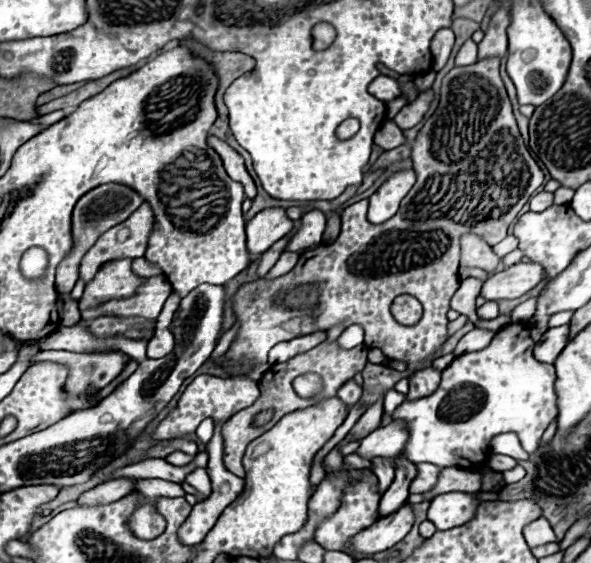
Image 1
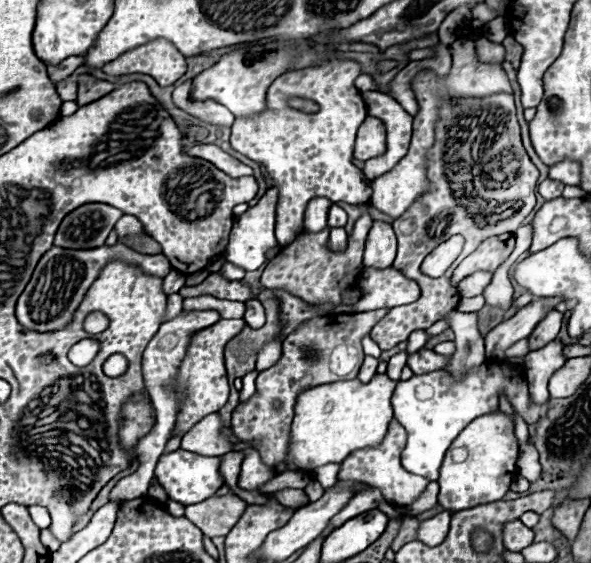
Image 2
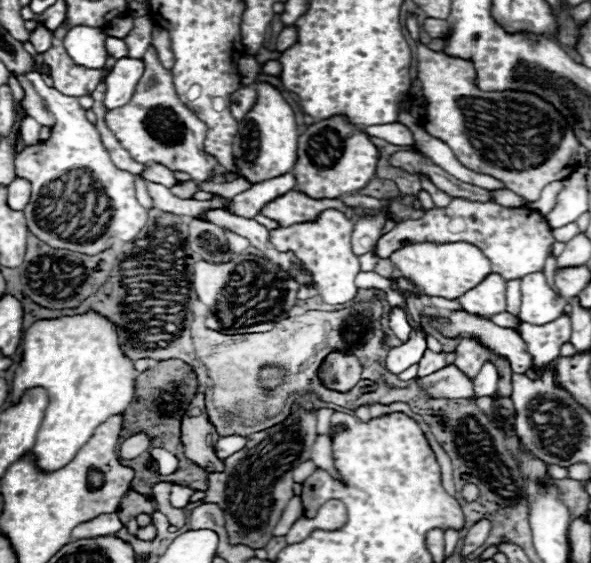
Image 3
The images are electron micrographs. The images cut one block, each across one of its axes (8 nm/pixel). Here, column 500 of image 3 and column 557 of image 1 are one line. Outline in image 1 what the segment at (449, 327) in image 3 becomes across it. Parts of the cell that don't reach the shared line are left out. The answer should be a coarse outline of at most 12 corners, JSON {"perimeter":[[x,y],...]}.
{"perimeter":[[570,326],[544,332],[534,358],[554,364],[566,348]]}

